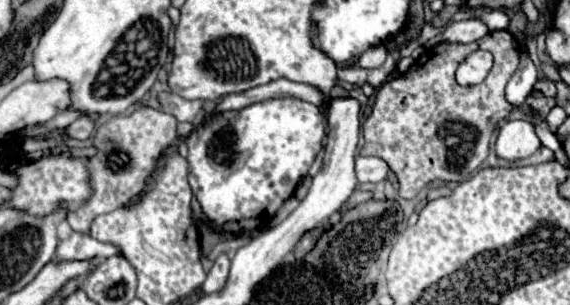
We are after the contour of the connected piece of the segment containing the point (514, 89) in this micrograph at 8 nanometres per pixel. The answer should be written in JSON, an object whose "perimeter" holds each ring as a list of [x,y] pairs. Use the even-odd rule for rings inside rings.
{"perimeter":[[[521,45],[521,63],[507,83],[507,101],[515,107],[523,105],[527,95],[533,91],[533,85],[535,85],[537,79],[539,79],[537,77],[537,67],[529,57],[527,47]]]}

